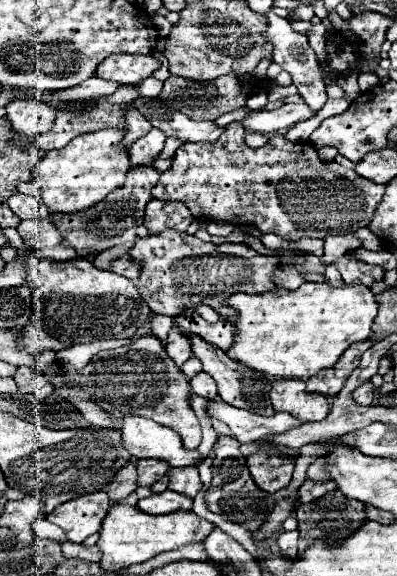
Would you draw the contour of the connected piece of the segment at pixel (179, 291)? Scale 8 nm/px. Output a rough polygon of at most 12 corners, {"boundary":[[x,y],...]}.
{"boundary":[[174,228],[136,238],[136,288],[176,318],[272,290],[282,256]]}

